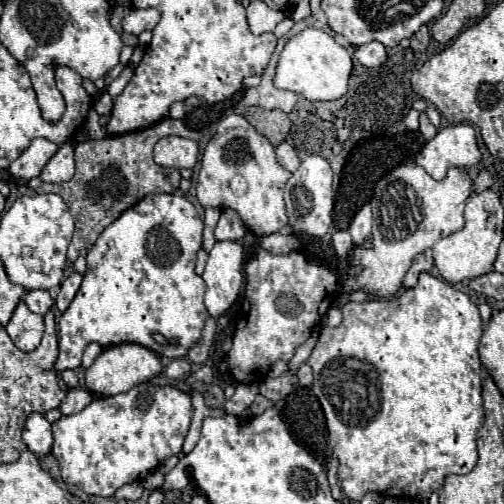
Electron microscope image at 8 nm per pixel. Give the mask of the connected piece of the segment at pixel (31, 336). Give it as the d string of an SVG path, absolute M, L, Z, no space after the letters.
M21 301L5 329L7 329L9 337L11 337L11 341L15 343L15 347L29 353L29 351L35 351L39 347L39 343L41 343L43 317L29 311L27 305Z

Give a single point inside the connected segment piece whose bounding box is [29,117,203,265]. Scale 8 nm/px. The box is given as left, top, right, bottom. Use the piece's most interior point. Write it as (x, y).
(112, 174)

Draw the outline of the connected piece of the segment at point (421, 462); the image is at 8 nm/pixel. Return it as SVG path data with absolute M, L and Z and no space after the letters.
M421 273L419 283L413 289L405 289L397 299L383 299L383 301L365 301L365 303L347 303L343 307L343 321L339 327L323 327L319 341L309 357L309 365L313 369L313 393L317 395L329 429L329 441L333 453L339 459L339 481L347 497L359 501L367 491L375 491L383 497L415 497L415 499L429 499L433 491L443 485L443 477L449 473L469 473L477 463L477 431L483 425L485 411L481 399L481 359L479 359L479 339L483 335L481 317L477 305L471 299L447 285L445 281L433 277L431 273Z

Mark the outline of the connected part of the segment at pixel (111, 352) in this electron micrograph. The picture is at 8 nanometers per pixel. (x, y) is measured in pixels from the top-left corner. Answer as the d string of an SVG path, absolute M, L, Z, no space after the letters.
M121 343L121 345L103 349L103 353L85 371L85 385L91 393L97 393L97 395L117 395L117 393L129 391L137 383L143 383L155 377L159 371L161 371L161 361L151 349L145 349L135 343Z

